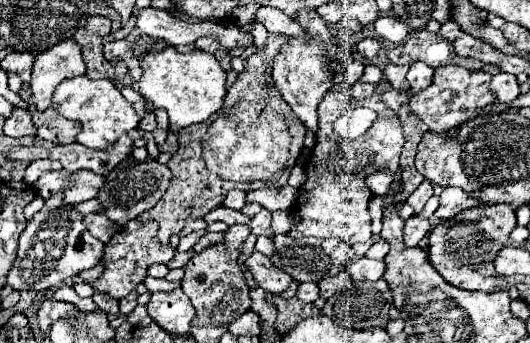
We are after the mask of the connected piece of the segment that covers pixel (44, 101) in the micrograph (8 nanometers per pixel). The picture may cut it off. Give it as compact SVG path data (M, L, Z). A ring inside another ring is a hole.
M75 40L59 42L53 48L39 54L29 82L35 108L39 112L45 112L51 106L51 96L55 86L65 78L81 74L85 74L85 64Z

